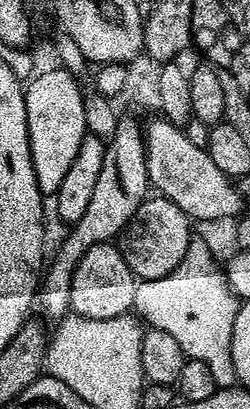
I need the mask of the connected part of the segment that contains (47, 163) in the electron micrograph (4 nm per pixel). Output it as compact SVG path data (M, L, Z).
M60 67L25 85L24 103L31 160L40 193L45 196L54 196L62 186L63 177L70 170L78 148L87 135L83 104L85 93L79 84L77 77Z

